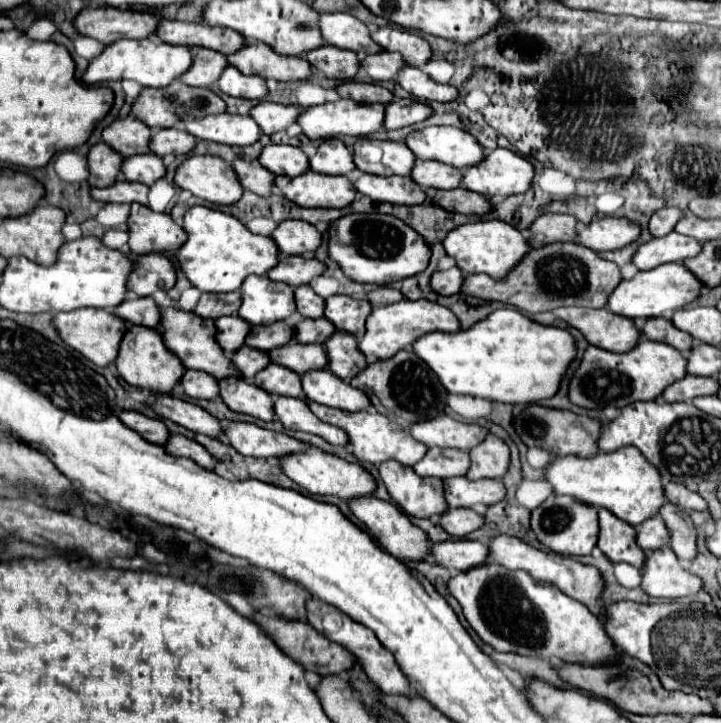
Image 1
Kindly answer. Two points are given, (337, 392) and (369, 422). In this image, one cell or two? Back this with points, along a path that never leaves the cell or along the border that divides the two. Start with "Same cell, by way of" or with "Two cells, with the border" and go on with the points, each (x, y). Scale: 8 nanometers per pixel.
Two cells, with the border (310, 402), (320, 403), (321, 405), (327, 405), (327, 407), (334, 407), (337, 409), (342, 409), (343, 411), (350, 412), (359, 412), (371, 409)

